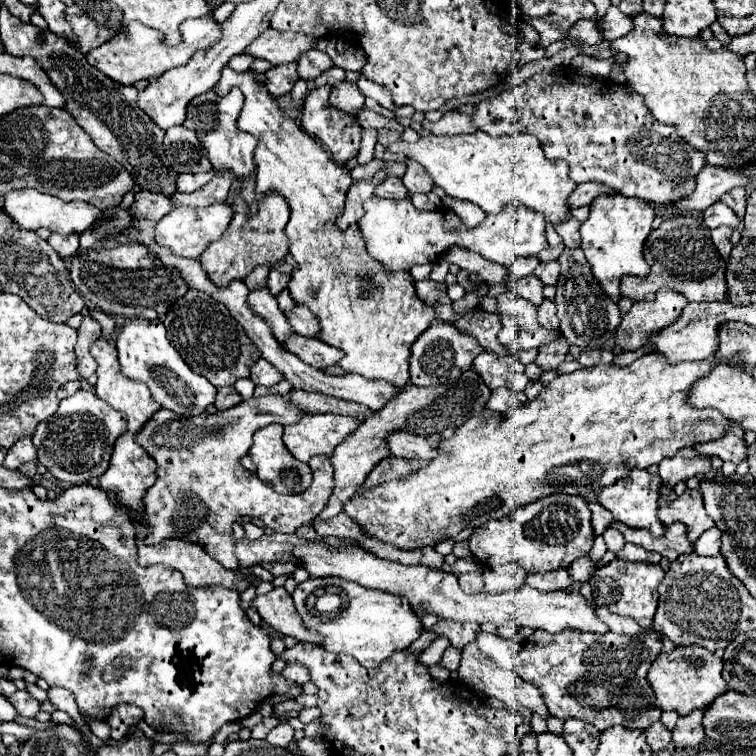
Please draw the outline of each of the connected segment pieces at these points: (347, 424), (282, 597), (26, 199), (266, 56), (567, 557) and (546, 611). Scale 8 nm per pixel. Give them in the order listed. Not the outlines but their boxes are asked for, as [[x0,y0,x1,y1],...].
[[283,414,359,462],[251,588,321,642],[5,190,101,234],[245,28,317,66],[467,494,593,574],[295,540,609,634]]

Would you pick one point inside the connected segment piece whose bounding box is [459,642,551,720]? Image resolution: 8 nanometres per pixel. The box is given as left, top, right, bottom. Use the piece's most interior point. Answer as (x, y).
(476, 670)

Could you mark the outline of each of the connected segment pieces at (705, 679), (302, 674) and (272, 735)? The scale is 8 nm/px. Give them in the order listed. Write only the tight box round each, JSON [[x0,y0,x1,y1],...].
[[647,646,727,716],[283,664,309,684],[267,722,293,748]]

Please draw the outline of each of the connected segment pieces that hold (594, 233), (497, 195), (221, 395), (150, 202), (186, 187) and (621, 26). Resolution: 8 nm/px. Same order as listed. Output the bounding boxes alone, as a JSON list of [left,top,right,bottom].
[[581,196,655,302],[389,130,577,224],[215,386,243,410],[129,192,173,222],[177,172,215,192],[599,8,633,40]]

